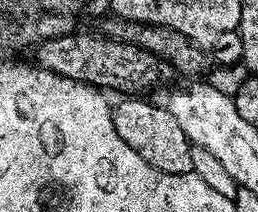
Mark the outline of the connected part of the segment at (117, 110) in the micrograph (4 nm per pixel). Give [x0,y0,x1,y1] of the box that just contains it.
[112,97,192,175]

